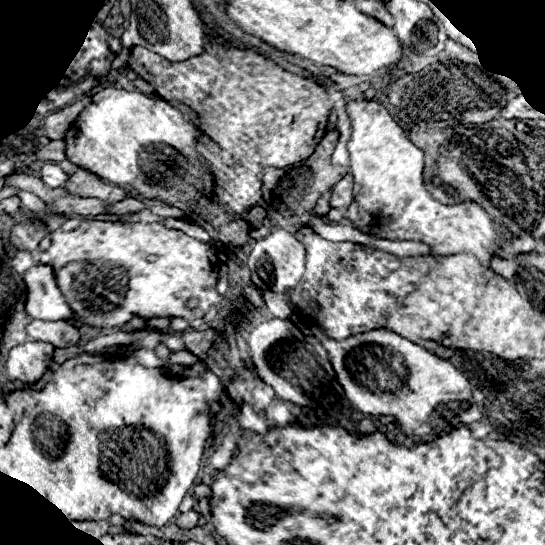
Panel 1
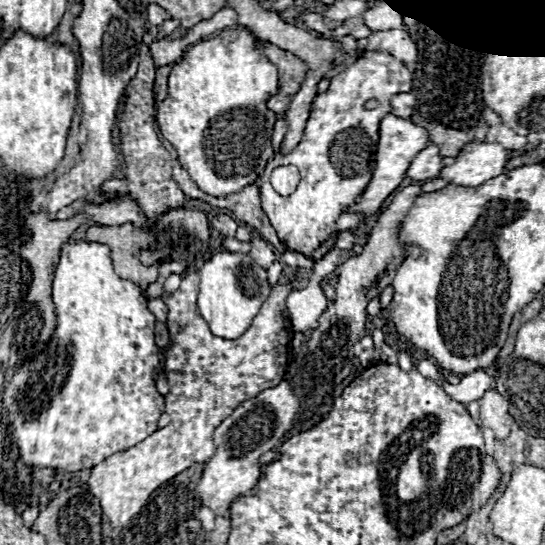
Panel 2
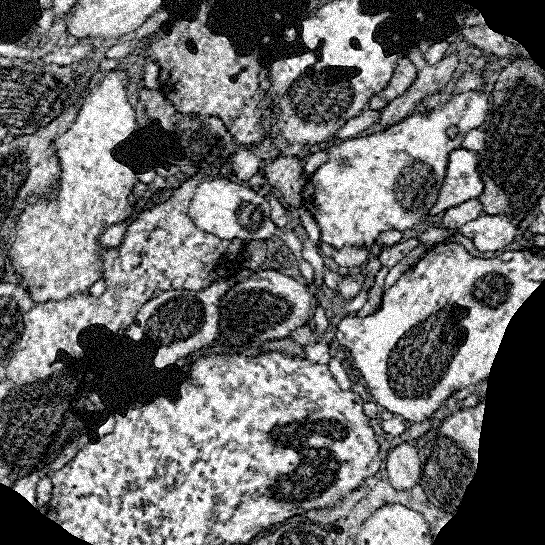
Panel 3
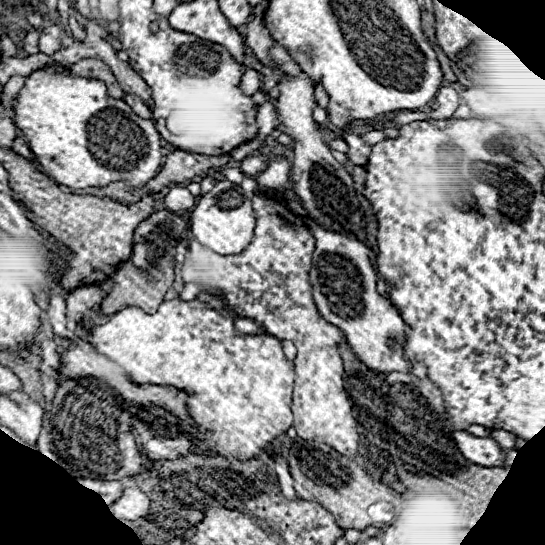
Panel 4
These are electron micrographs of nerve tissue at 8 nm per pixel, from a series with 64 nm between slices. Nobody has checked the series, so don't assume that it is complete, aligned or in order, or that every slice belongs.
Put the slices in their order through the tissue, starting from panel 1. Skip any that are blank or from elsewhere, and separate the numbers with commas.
1, 3, 4, 2

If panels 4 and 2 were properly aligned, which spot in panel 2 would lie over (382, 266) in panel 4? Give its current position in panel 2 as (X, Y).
(292, 445)

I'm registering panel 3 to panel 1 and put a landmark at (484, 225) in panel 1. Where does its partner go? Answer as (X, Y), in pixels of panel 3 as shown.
(29, 244)

